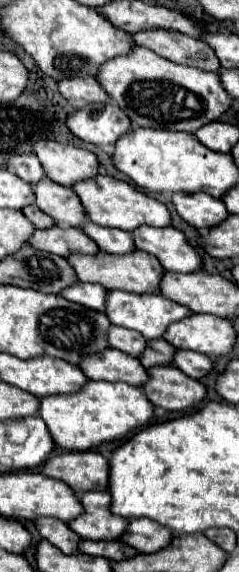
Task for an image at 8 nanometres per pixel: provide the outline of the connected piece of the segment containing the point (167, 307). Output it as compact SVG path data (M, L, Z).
M107 291L105 313L113 325L133 329L133 331L141 333L145 339L161 339L169 323L181 321L183 317L191 315L191 311L187 307L177 305L175 301L169 301L167 297L163 297L159 293L135 295L135 293L127 293L127 291Z

